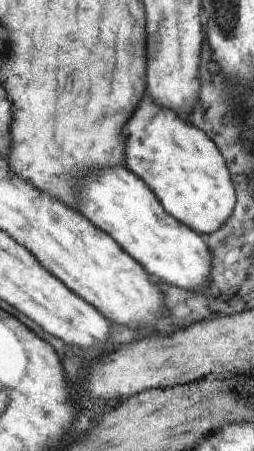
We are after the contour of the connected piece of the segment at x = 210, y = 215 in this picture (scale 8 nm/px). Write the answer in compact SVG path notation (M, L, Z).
M145 98L141 100L141 112L137 112L137 116L133 116L133 124L129 124L129 140L125 140L125 144L129 144L125 168L139 176L156 193L163 207L181 224L188 225L203 238L221 230L235 209L235 192L221 152L202 130L183 122L183 118L173 109Z

